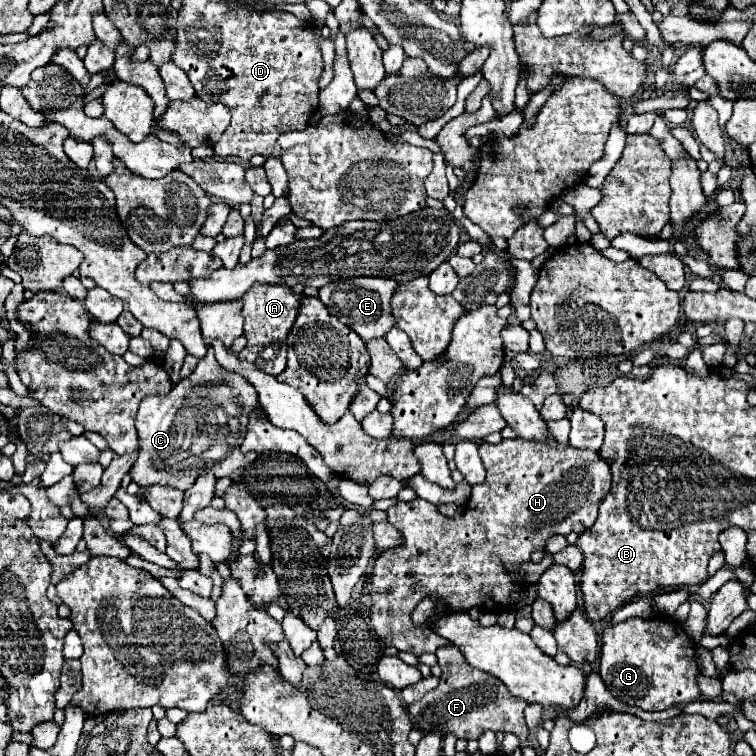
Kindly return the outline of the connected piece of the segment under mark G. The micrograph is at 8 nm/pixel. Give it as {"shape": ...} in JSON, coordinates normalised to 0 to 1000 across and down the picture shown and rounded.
{"shape":[[[828,819],[796,835],[794,896],[804,914],[823,930],[852,940],[881,940],[926,922],[918,866],[921,853],[894,824],[884,819]]]}

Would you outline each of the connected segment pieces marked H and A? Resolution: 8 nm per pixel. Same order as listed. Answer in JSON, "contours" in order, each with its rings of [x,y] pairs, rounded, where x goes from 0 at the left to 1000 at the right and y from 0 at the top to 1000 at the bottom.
{"contours":[[[[683,578],[667,581],[659,589],[638,586],[635,604],[643,618],[643,639],[624,644],[616,679],[608,684],[593,687],[579,679],[577,668],[561,660],[526,663],[513,673],[513,689],[532,702],[534,721],[508,729],[495,742],[492,829],[505,851],[519,853],[526,861],[540,861],[548,866],[577,864],[577,858],[590,851],[590,845],[582,845],[582,840],[571,832],[550,829],[542,819],[550,798],[561,790],[577,787],[601,808],[619,808],[627,800],[638,808],[651,803],[651,811],[669,808],[669,803],[675,806],[675,784],[685,782],[688,771],[693,771],[690,758],[685,758],[685,747],[701,742],[701,731],[706,726],[720,726],[722,716],[733,705],[770,705],[780,700],[791,684],[791,668],[799,663],[810,642],[807,612],[799,610],[791,597],[765,594],[733,581],[728,586],[709,586]]],[[[339,374],[333,382],[328,382],[323,388],[323,446],[328,448],[328,456],[325,462],[317,467],[317,475],[333,475],[333,480],[339,480],[349,493],[354,496],[370,496],[376,488],[378,488],[378,446],[389,430],[389,422],[397,411],[397,396],[402,390],[392,390],[384,380],[376,380],[376,377],[347,377],[347,374]]]]}

